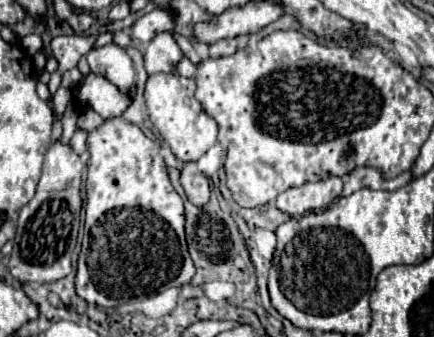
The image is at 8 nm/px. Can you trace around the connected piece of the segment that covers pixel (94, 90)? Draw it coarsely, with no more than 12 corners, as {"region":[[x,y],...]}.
{"region":[[94,73],[76,97],[104,119],[120,117],[130,95]]}

